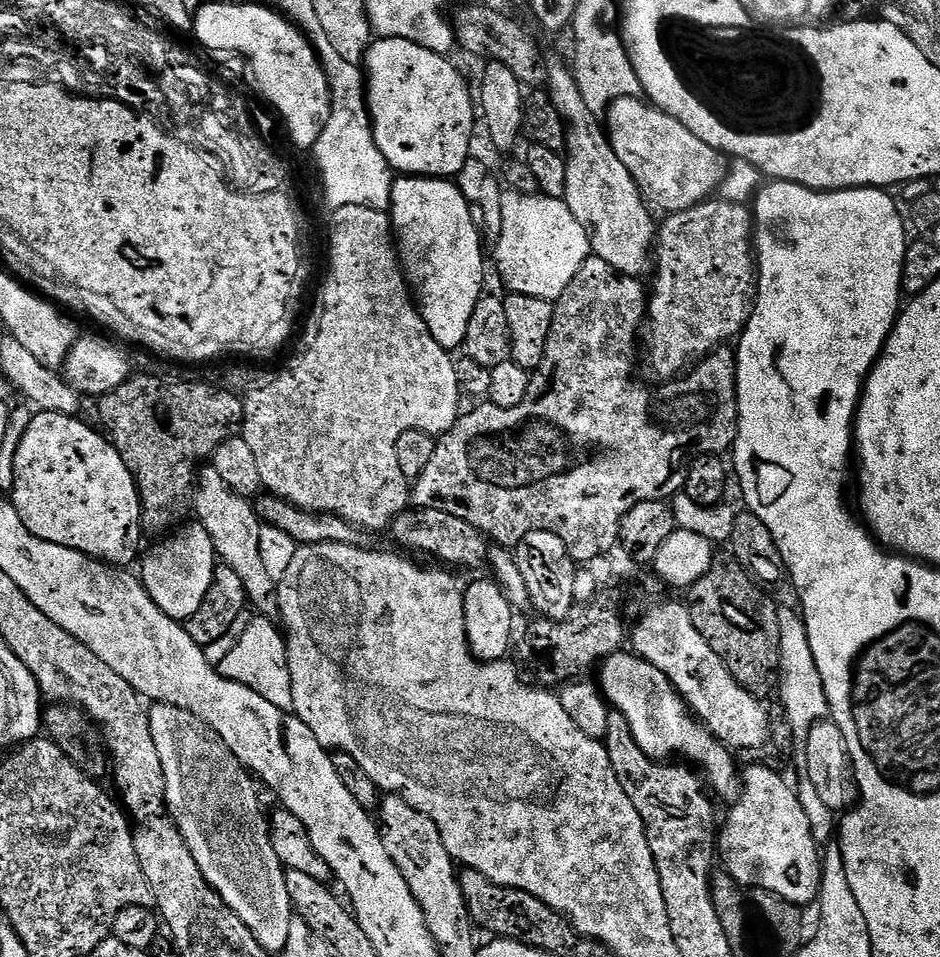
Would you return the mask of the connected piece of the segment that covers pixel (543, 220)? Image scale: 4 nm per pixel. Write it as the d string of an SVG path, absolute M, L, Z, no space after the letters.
M505 191L502 196L502 234L500 241L495 244L496 268L504 279L509 293L517 292L543 300L555 300L574 282L574 274L582 270L582 266L593 255L592 237L589 229L570 210L570 206L563 200L554 196L535 194L531 196L528 192Z

